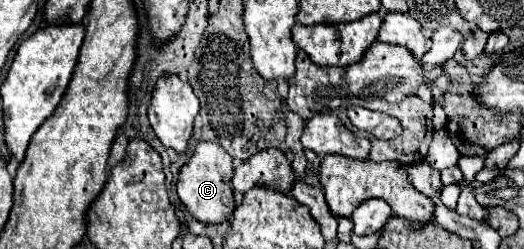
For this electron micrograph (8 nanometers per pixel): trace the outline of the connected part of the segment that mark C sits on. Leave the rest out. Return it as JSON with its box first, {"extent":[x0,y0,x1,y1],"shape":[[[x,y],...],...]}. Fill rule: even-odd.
{"extent":[176,142,236,224],"shape":[[[200,142],[196,146],[190,162],[180,170],[180,178],[176,184],[176,192],[180,196],[180,202],[202,224],[226,222],[228,216],[236,208],[234,190],[230,186],[232,174],[234,174],[232,158],[226,154],[226,150],[222,146],[216,146],[214,142]]]}

